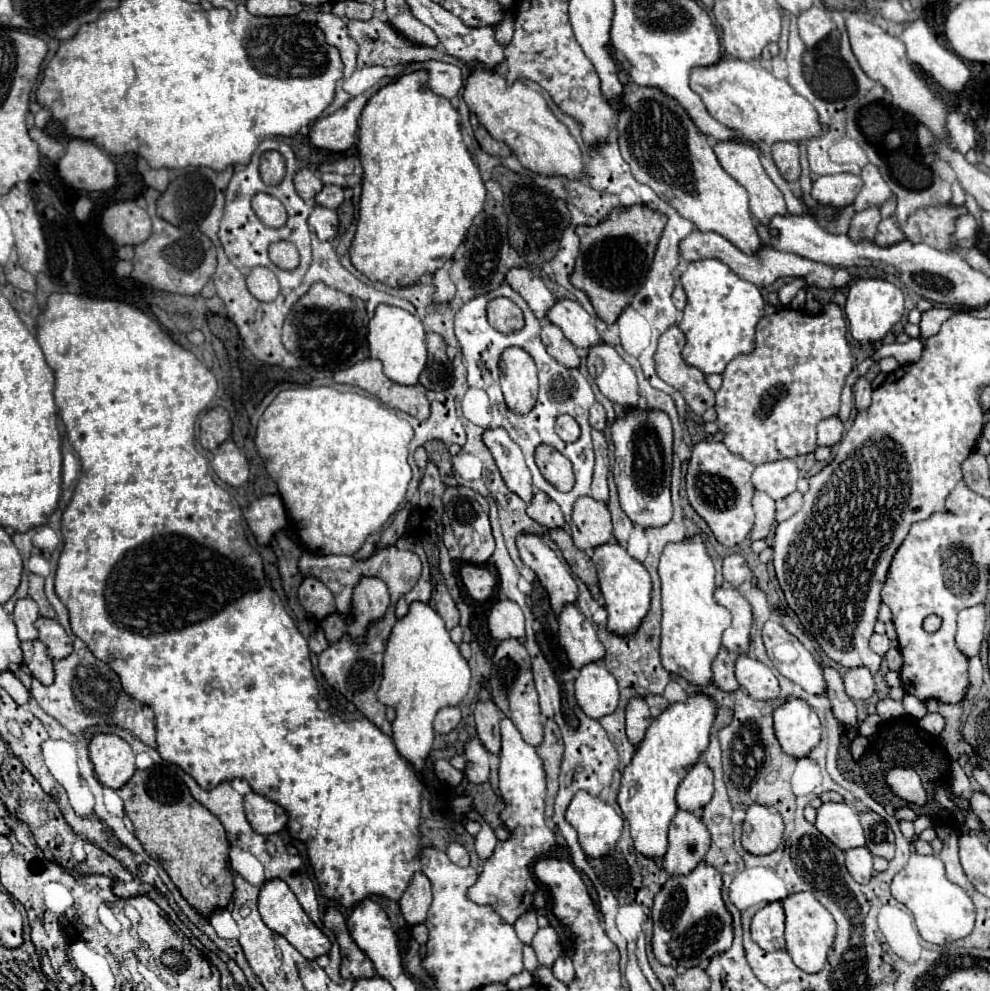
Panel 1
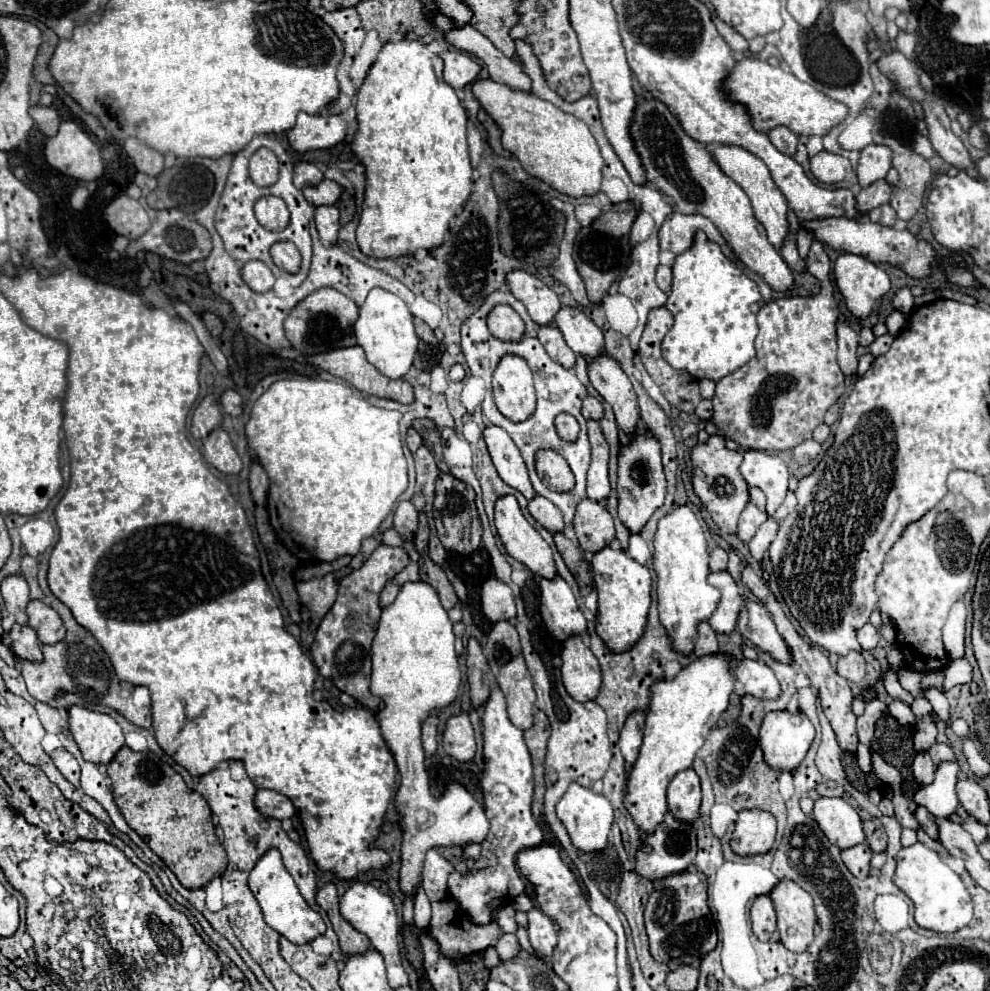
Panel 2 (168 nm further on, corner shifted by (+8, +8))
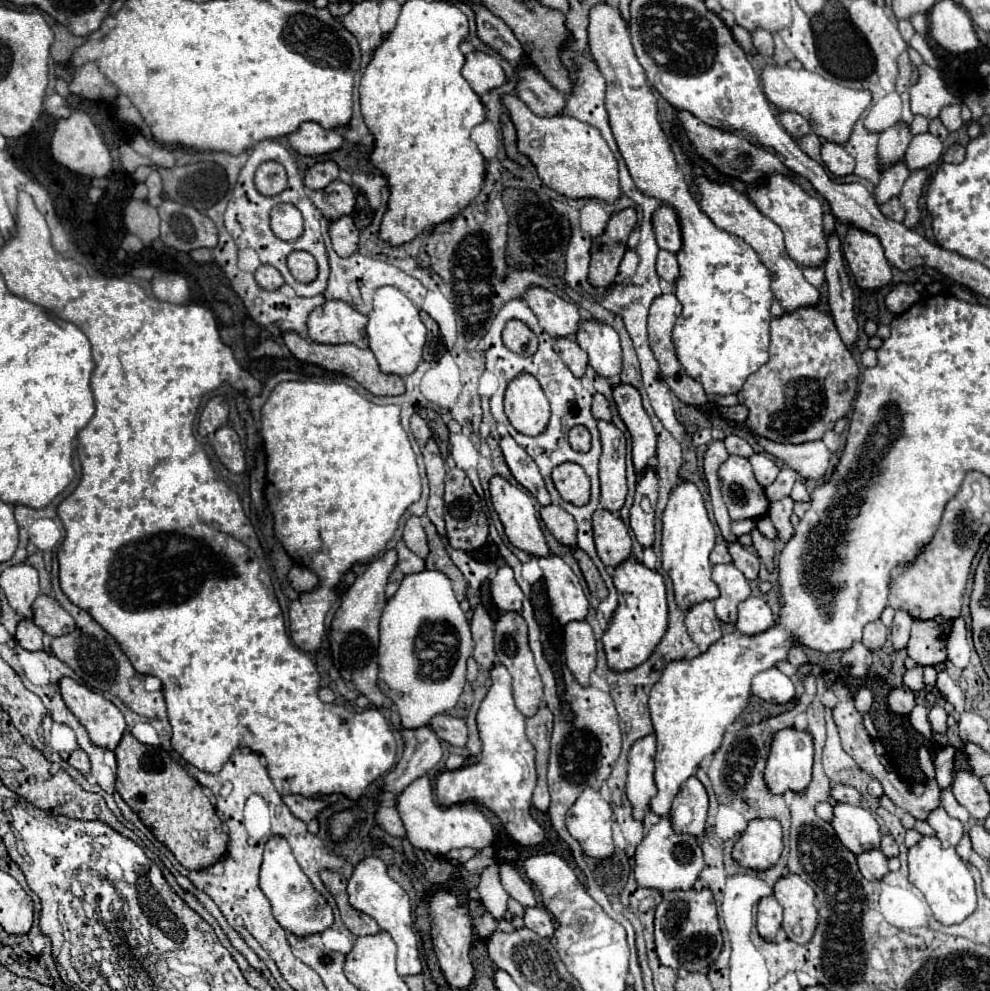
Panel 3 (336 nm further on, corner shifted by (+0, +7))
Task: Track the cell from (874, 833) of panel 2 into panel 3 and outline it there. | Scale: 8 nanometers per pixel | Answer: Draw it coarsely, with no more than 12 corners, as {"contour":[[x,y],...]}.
{"contour":[[892,835],[882,837],[880,851],[888,859],[898,857]]}

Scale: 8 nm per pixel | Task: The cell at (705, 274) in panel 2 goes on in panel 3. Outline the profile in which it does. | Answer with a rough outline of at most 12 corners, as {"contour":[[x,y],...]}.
{"contour":[[620,11],[590,53],[638,191],[682,249],[672,333],[708,397],[770,359],[774,275],[700,209],[660,127]]}

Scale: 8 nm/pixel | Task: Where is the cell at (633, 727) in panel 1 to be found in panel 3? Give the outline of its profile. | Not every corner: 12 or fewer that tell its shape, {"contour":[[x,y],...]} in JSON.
{"contour":[[656,739],[634,743],[628,755],[626,795],[644,821],[654,783]]}

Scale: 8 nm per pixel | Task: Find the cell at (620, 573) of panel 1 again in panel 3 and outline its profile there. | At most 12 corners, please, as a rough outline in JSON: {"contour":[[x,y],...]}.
{"contour":[[616,567],[620,605],[602,637],[610,671],[642,665],[668,629],[664,577]]}

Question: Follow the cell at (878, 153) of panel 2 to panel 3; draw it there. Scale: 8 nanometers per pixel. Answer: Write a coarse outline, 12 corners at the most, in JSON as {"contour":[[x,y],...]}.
{"contour":[[898,121],[880,133],[882,169],[904,157],[910,125]]}

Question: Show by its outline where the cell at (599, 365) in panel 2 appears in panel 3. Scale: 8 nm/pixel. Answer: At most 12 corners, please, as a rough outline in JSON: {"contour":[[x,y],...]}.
{"contour":[[616,385],[614,401],[632,435],[632,461],[644,473],[656,433],[638,389]]}

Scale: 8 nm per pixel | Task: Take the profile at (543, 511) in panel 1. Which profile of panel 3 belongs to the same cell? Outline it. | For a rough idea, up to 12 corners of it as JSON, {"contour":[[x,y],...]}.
{"contour":[[558,505],[540,517],[558,543],[576,547],[576,523]]}

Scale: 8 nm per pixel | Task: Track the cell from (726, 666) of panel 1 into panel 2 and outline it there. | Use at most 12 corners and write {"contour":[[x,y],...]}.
{"contour":[[710,624],[698,626],[694,656],[718,654],[716,632]]}

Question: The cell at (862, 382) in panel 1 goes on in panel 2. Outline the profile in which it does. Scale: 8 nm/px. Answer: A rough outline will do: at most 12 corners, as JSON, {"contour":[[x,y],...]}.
{"contour":[[840,322],[838,364],[844,376],[856,376],[858,334]]}

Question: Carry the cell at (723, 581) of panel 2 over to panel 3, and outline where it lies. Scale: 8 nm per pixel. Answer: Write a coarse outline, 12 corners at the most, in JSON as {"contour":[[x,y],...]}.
{"contour":[[714,565],[718,619],[736,623],[738,603],[750,597],[748,579],[734,565]]}

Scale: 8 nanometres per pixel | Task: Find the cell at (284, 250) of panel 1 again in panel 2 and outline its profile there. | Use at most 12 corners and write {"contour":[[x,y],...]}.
{"contour":[[292,242],[272,244],[270,256],[280,270],[294,274],[300,252]]}

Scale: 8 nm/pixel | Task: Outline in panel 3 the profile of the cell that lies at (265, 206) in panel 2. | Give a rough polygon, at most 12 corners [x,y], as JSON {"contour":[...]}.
{"contour":[[290,203],[272,209],[272,231],[296,241],[304,231],[302,213]]}

